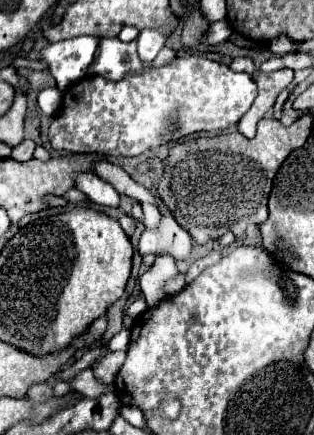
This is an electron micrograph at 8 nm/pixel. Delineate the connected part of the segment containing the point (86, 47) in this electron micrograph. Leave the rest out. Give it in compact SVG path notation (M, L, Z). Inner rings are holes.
M75 37L57 43L47 43L47 47L39 51L39 59L55 77L57 89L65 91L67 87L79 83L85 77L87 67L95 59L97 45L99 39L95 37Z

